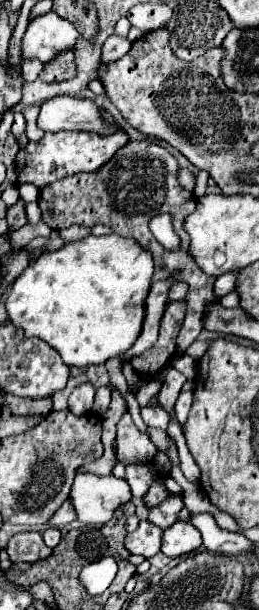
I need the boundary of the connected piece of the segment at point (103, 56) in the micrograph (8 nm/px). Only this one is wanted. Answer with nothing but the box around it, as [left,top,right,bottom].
[100,35,130,65]

